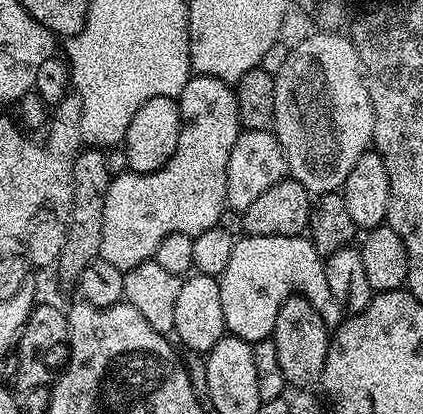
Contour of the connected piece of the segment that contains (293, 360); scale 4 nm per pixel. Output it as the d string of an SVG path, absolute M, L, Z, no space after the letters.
M292 295L287 301L283 301L275 317L271 338L275 353L279 356L279 369L283 369L283 377L290 388L309 389L320 384L327 361L331 329L325 324L323 317L315 313L315 305L311 305L311 301L301 295Z

